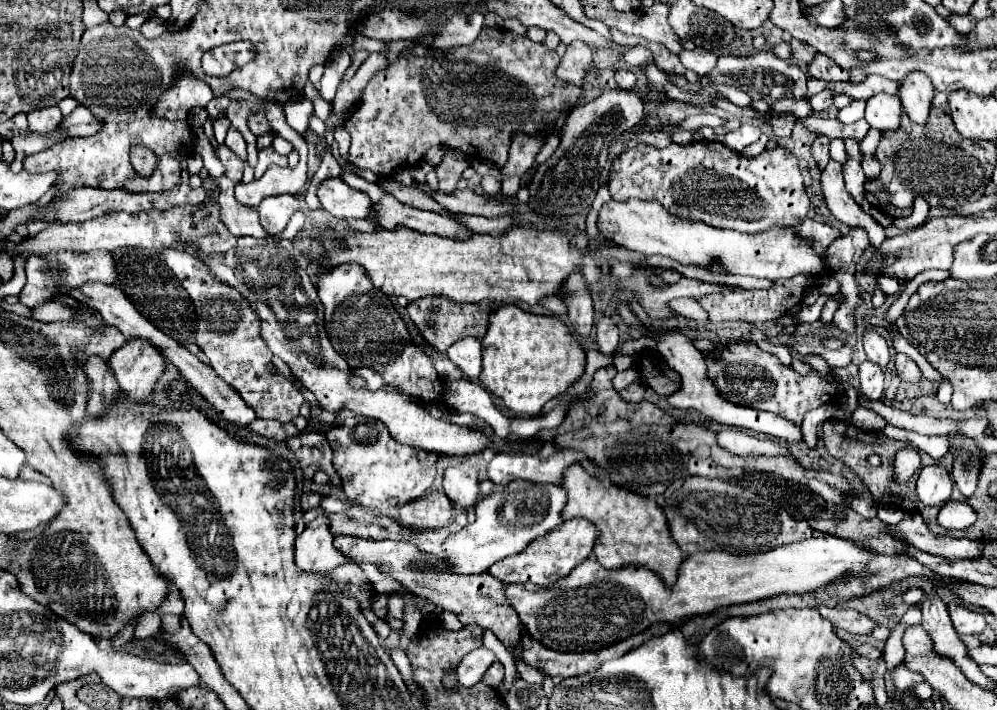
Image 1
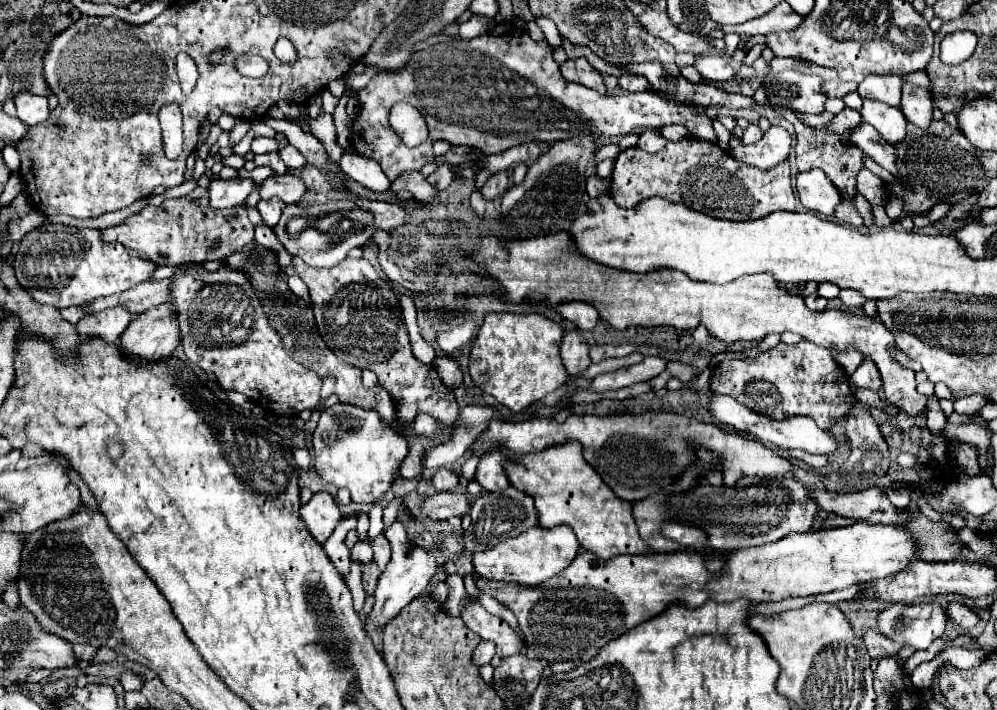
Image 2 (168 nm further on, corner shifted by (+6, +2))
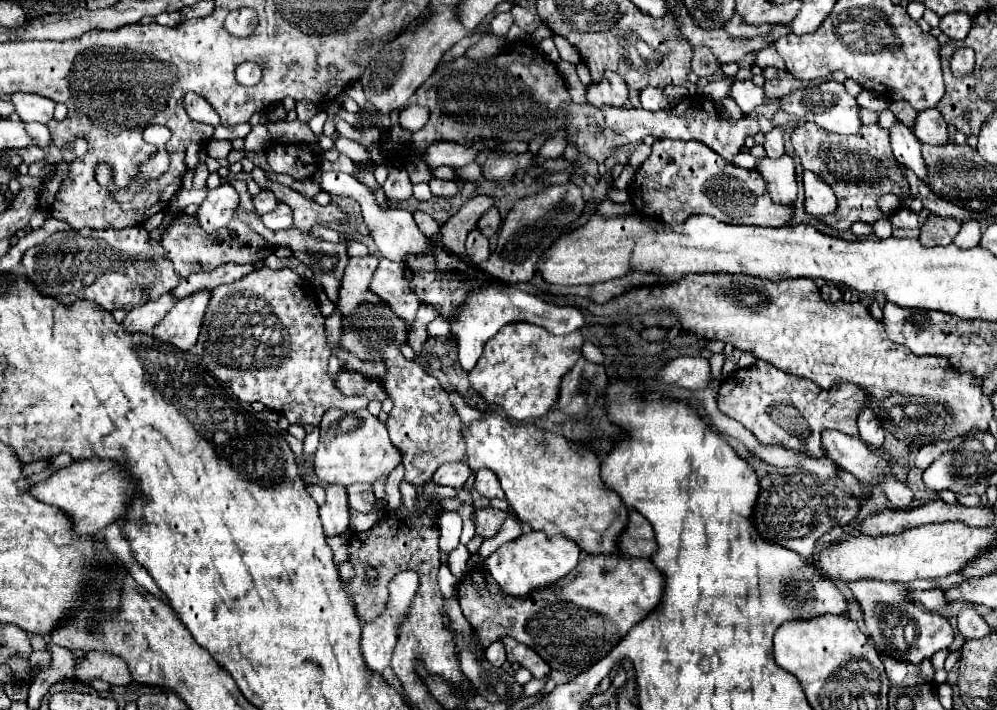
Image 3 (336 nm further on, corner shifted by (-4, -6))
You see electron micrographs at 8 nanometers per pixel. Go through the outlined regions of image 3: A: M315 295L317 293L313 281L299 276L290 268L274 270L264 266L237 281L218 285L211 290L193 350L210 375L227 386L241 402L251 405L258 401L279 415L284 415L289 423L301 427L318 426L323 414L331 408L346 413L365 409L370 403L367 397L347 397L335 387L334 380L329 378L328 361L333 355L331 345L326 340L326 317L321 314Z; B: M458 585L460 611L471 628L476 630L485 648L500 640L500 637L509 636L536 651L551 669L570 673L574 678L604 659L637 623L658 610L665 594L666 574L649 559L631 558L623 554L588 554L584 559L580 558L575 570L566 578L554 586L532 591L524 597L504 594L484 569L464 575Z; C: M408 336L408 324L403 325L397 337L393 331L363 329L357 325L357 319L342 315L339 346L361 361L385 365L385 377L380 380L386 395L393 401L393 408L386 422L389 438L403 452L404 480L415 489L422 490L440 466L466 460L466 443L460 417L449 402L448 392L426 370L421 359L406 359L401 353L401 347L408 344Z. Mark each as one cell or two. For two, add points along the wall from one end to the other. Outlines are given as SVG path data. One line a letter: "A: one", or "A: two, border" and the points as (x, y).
A: one
B: one
C: one

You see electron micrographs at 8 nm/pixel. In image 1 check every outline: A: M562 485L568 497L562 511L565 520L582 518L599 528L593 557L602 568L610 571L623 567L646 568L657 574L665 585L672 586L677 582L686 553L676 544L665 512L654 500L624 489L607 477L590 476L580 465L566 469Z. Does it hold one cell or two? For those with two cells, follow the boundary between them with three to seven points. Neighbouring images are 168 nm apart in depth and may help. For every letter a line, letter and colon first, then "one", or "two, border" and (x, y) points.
A: one

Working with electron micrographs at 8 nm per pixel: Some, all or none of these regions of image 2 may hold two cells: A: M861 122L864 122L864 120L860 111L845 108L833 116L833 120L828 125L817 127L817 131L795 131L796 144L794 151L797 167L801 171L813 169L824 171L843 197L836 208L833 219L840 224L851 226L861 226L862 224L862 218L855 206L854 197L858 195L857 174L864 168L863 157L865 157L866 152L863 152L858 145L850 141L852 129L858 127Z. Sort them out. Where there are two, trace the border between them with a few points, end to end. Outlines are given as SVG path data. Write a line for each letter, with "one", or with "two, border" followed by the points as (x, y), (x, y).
A: one

